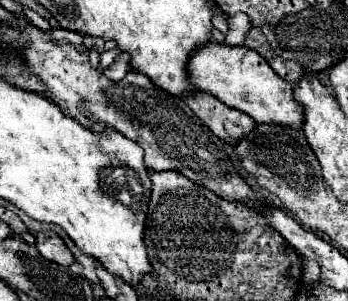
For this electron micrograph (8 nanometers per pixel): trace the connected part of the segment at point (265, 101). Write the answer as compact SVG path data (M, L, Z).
M208 43L206 47L194 51L188 71L192 83L200 91L214 95L228 107L248 113L256 123L302 129L302 105L294 101L294 85L278 77L274 69L270 69L270 65L266 65L266 61L262 61L262 57L258 57L252 49Z

